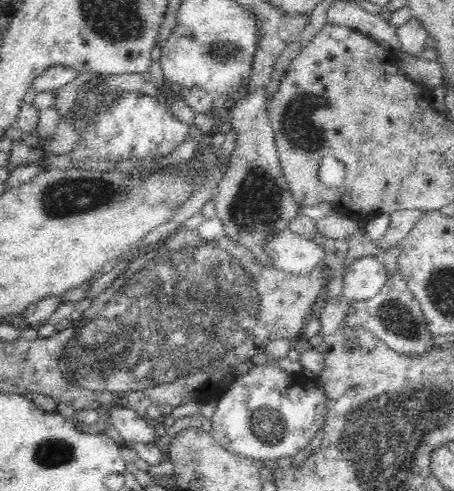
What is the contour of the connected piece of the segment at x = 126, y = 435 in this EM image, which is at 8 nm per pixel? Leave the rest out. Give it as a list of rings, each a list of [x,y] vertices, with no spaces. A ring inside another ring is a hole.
[[[116,405],[109,409],[109,425],[116,430],[123,442],[135,444],[160,443],[155,428],[130,407]]]

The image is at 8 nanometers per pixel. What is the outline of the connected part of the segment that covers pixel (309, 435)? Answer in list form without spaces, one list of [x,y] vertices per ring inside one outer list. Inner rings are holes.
[[[272,363],[254,365],[247,373],[234,377],[226,392],[217,402],[212,416],[211,436],[229,452],[247,457],[257,463],[276,463],[281,458],[292,458],[311,446],[312,439],[325,426],[327,398],[318,378],[305,376],[302,371],[287,372]]]

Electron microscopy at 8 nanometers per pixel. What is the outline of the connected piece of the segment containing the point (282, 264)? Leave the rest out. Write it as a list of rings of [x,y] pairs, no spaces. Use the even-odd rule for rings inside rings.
[[[289,228],[270,237],[263,248],[271,266],[295,275],[309,273],[315,266],[324,263],[326,251],[323,246],[294,234]]]

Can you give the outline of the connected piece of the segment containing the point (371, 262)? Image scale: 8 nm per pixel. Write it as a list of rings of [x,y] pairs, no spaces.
[[[364,256],[354,260],[343,275],[342,294],[351,301],[376,296],[387,281],[387,268],[381,258]]]

